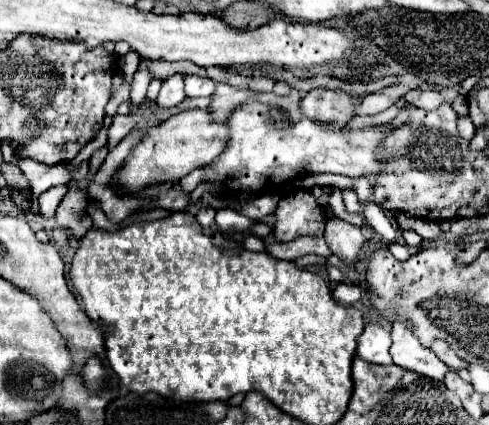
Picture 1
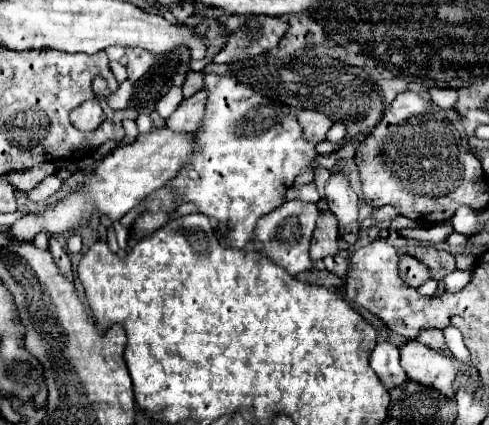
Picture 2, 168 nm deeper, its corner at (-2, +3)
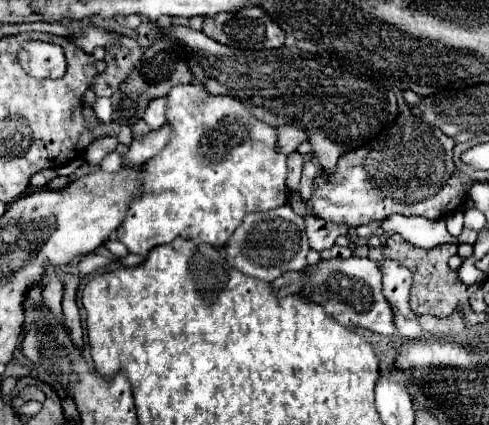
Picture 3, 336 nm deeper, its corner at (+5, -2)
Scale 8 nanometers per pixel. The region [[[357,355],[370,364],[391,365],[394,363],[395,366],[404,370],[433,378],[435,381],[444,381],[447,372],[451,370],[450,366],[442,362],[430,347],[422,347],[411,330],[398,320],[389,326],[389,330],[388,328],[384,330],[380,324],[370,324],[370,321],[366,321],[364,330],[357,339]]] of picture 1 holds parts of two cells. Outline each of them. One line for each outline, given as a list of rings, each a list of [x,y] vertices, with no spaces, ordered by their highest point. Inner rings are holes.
[[[400,321],[389,326],[390,354],[395,366],[421,374],[435,381],[444,381],[450,366],[442,362],[430,347],[422,347],[418,338]]]
[[[366,321],[364,330],[357,339],[357,355],[360,359],[370,364],[391,365],[393,361],[390,348],[390,330],[384,330],[380,324],[370,324],[370,321]]]

